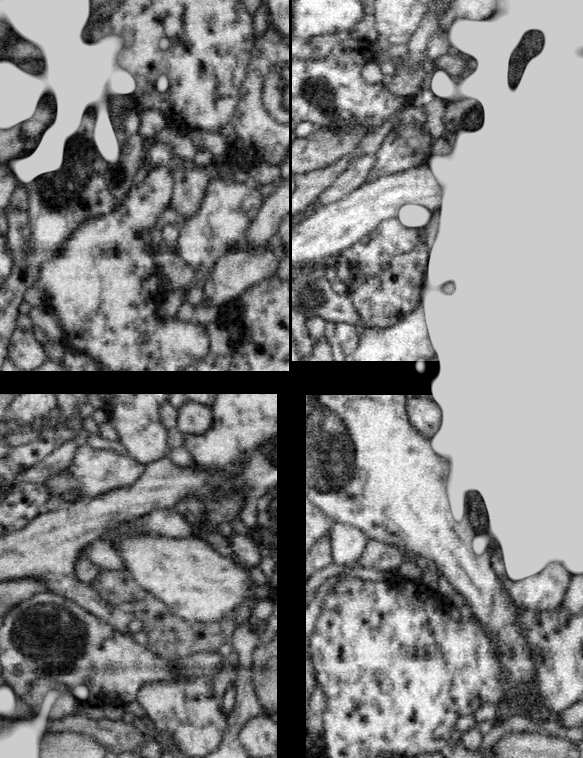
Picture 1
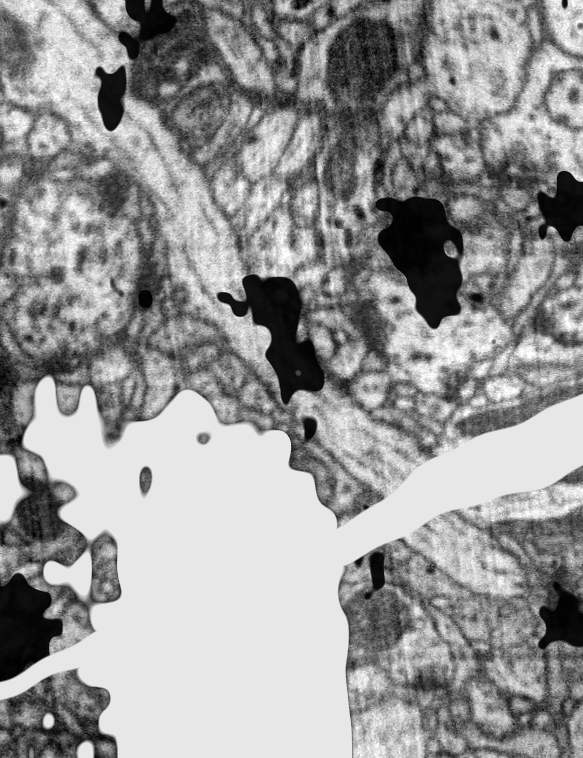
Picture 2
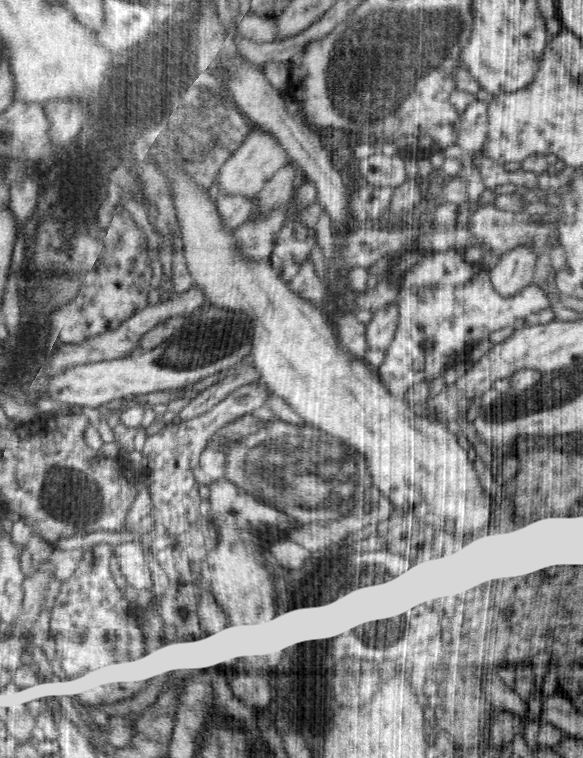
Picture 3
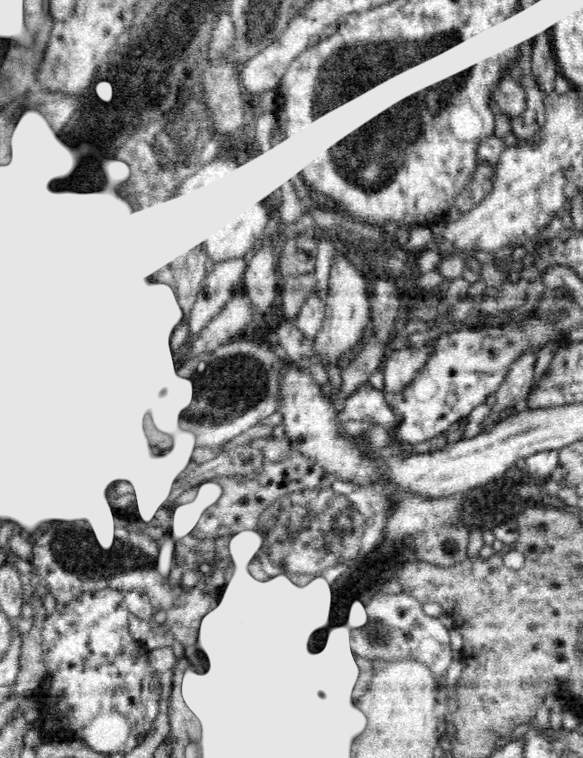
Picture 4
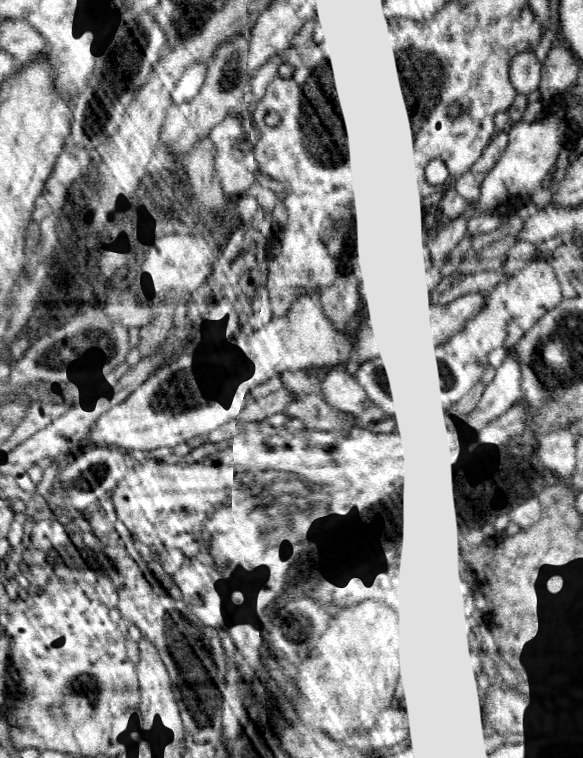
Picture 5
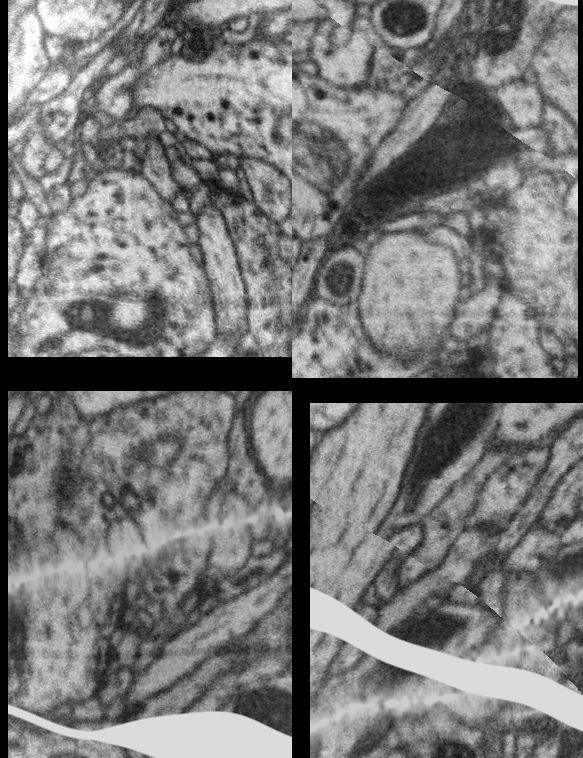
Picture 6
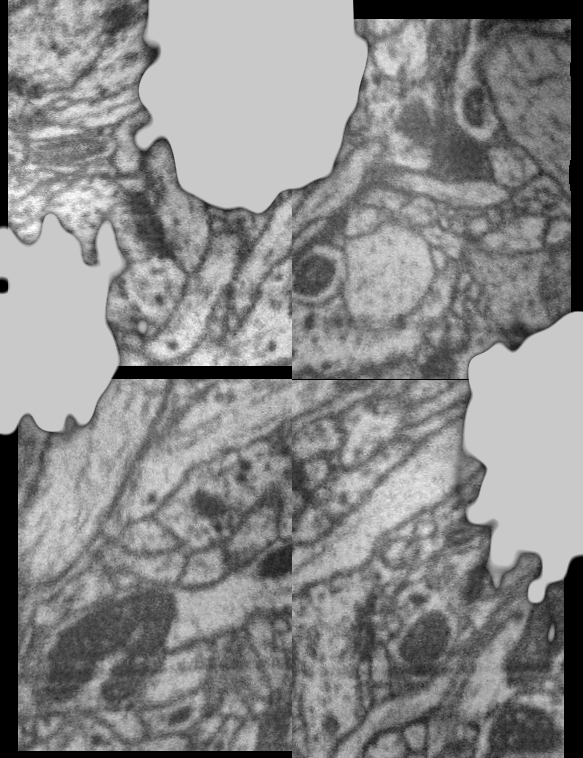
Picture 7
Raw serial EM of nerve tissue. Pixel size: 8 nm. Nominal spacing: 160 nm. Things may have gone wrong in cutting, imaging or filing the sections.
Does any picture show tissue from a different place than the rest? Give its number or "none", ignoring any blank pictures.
none

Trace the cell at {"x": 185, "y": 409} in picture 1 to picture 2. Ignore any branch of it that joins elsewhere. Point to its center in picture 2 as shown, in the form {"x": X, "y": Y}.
{"x": 509, "y": 386}

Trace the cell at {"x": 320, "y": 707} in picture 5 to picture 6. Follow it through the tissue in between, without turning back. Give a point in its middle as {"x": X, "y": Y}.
{"x": 409, "y": 282}

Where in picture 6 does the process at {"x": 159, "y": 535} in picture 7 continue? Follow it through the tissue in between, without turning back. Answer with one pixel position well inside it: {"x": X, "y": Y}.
{"x": 404, "y": 542}

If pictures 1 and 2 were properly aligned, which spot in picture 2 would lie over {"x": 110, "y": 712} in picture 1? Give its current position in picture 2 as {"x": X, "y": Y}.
{"x": 424, "y": 694}

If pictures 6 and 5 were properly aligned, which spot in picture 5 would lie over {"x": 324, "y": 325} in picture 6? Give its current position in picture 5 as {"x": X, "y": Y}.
{"x": 268, "y": 666}

